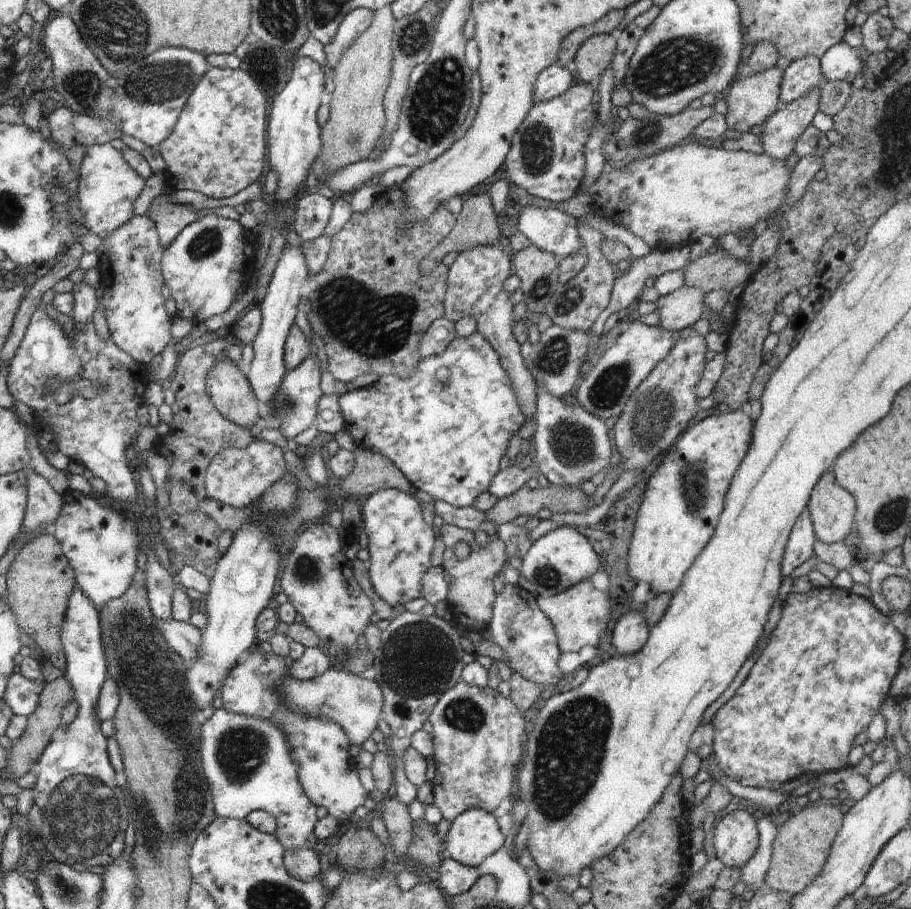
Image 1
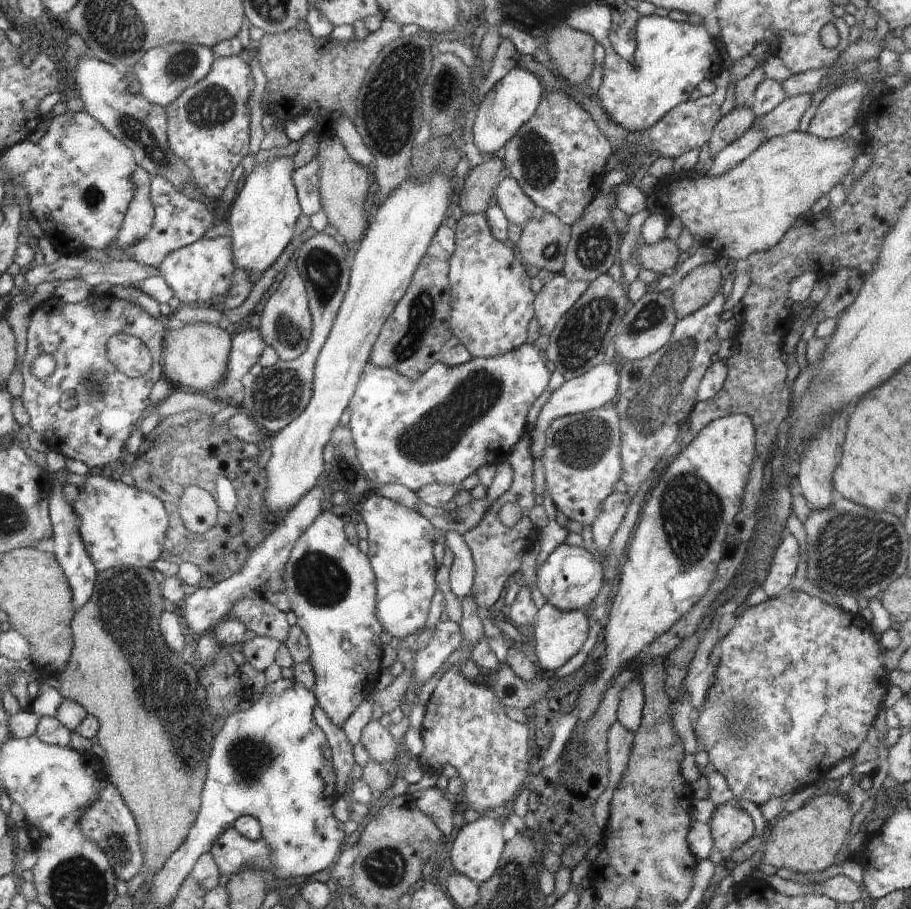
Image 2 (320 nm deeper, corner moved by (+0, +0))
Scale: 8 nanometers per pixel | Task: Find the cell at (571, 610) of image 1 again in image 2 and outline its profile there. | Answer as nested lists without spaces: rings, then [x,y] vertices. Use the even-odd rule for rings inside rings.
[[[546,603],[542,608],[538,609],[535,624],[532,643],[528,650],[535,658],[535,663],[547,673],[558,670],[571,658],[574,658],[580,652],[589,635],[585,610],[563,611]]]

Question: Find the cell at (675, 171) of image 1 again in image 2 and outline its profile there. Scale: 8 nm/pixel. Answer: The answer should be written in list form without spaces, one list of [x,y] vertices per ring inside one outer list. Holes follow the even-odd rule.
[[[794,131],[789,132],[785,135],[780,135],[777,137],[772,137],[771,139],[766,139],[757,149],[754,149],[752,154],[749,154],[738,166],[729,170],[726,174],[723,174],[719,177],[709,177],[707,174],[702,175],[700,178],[696,178],[689,172],[681,173],[681,174],[672,174],[666,177],[663,181],[663,185],[659,188],[657,192],[668,192],[670,198],[670,202],[667,204],[667,207],[670,208],[670,212],[674,212],[674,214],[678,214],[682,220],[683,228],[686,227],[688,230],[694,235],[698,234],[702,239],[703,245],[708,246],[714,250],[717,258],[720,259],[731,259],[733,261],[738,261],[743,263],[751,254],[755,252],[765,251],[773,246],[776,246],[781,239],[784,238],[784,235],[794,226],[796,219],[798,216],[805,215],[807,216],[810,207],[820,196],[824,196],[824,194],[828,194],[832,188],[836,188],[838,184],[842,183],[846,175],[852,171],[852,167],[854,166],[854,160],[858,154],[861,154],[863,145],[859,145],[854,141],[851,137],[834,137],[831,139],[821,139],[806,131]],[[668,178],[674,178],[675,181],[678,181],[678,184],[670,184],[668,183]]]

